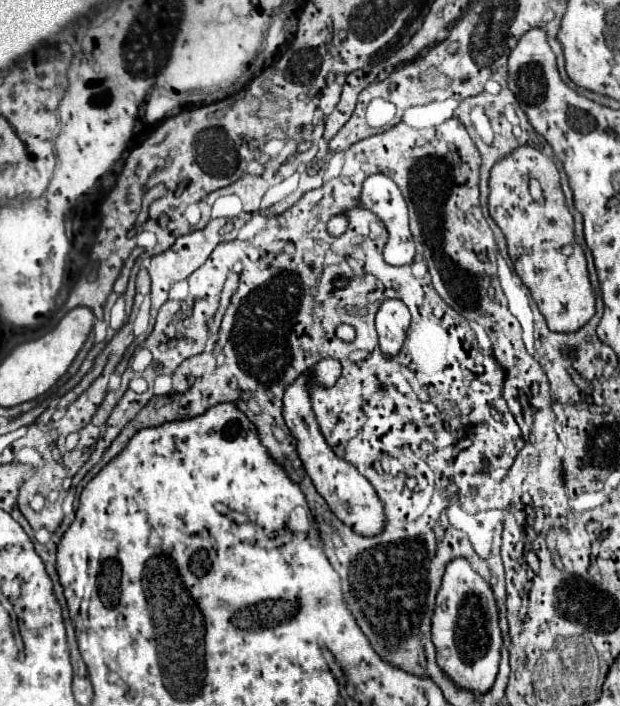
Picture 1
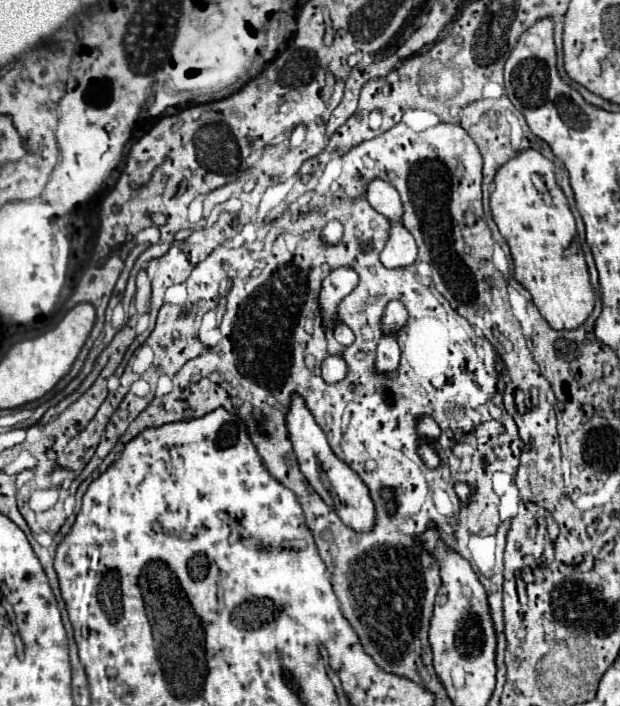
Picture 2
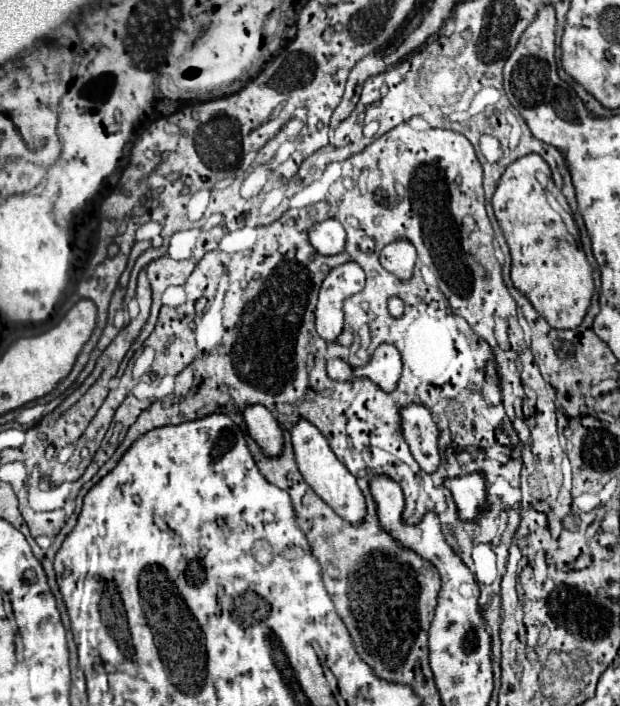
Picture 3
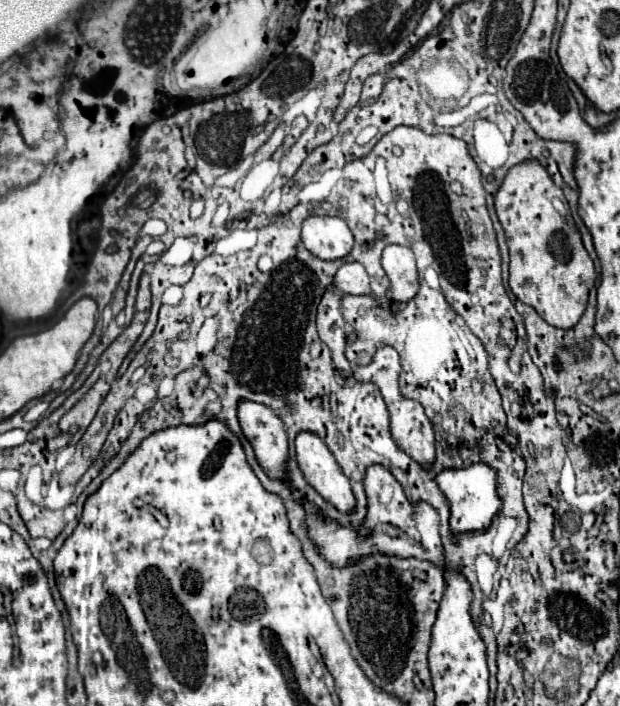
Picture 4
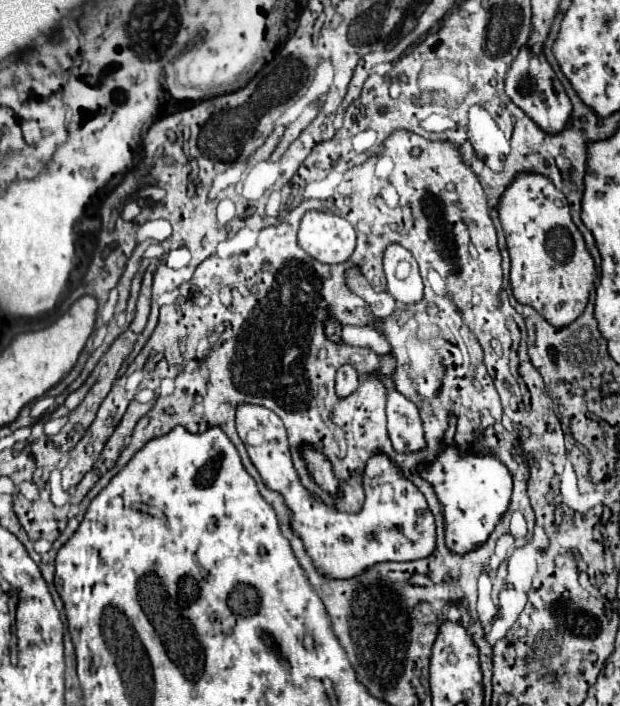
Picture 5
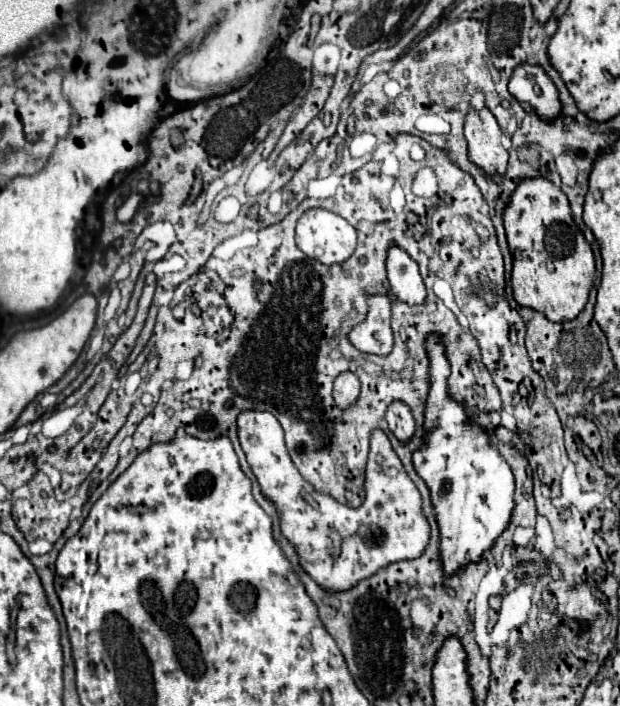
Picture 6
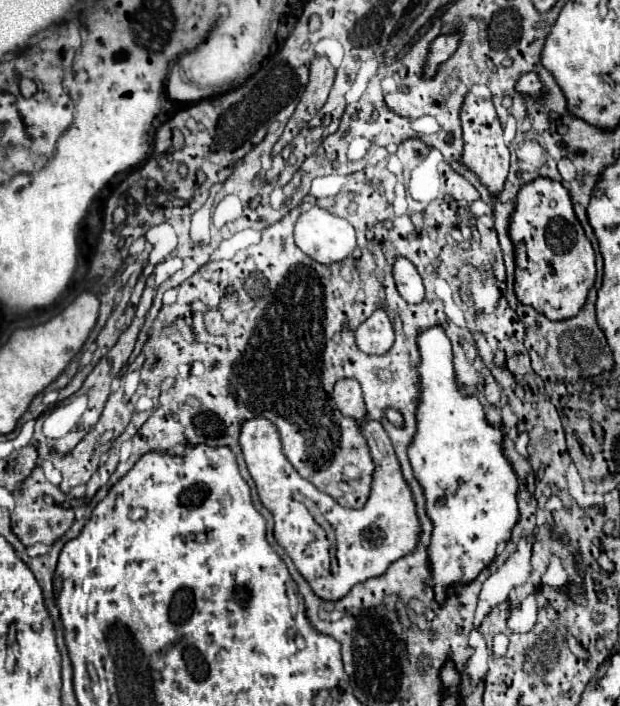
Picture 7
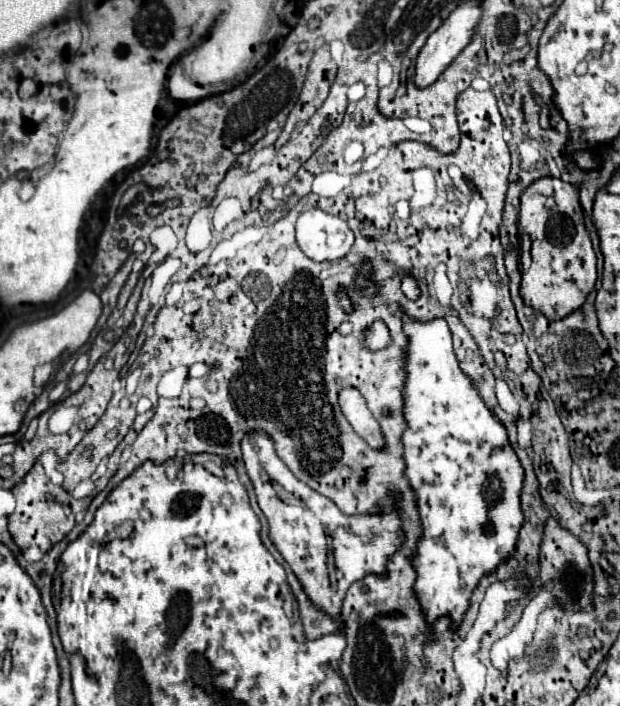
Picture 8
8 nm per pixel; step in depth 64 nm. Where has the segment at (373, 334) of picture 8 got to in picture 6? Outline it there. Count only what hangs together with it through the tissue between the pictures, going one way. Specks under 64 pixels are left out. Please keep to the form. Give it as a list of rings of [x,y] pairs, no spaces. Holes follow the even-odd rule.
[[[370,294],[366,296],[370,312],[368,318],[348,332],[348,340],[360,352],[388,355],[393,348],[394,335],[390,330],[390,306],[392,300],[386,294]]]

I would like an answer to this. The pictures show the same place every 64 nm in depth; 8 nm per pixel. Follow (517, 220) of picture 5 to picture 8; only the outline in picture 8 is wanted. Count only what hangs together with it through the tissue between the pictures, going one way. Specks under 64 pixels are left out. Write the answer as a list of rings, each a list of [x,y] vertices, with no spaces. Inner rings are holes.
[[[538,178],[520,196],[518,234],[532,240],[532,264],[522,272],[520,296],[526,306],[550,320],[576,312],[596,284],[596,254],[584,230],[578,190],[558,178]]]

